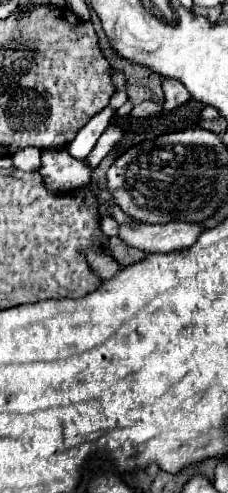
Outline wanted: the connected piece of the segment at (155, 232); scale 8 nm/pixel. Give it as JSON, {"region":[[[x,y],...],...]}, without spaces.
{"region":[[[188,222],[168,224],[120,224],[118,238],[142,252],[176,252],[190,248],[204,228]]]}

